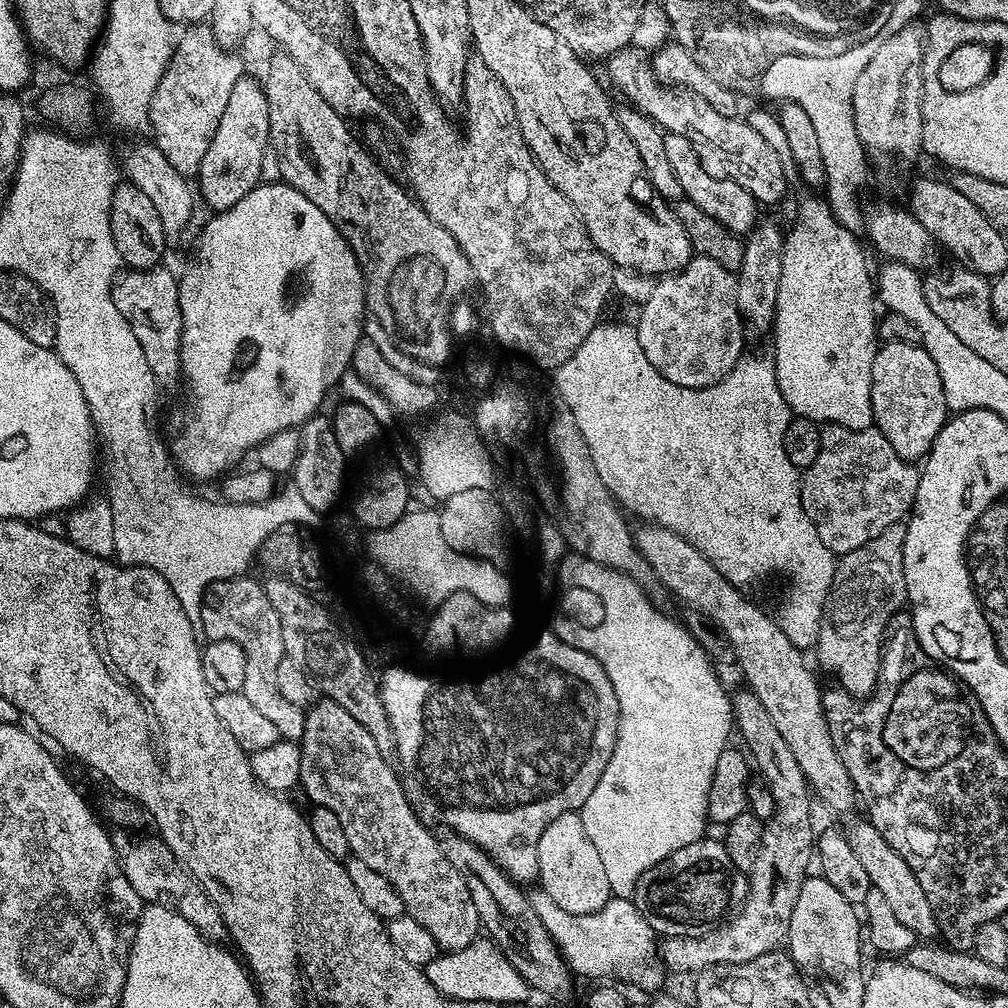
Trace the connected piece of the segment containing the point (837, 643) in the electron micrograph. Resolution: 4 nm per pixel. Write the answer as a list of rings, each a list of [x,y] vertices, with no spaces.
[[[903,523],[890,526],[878,534],[866,546],[843,553],[837,559],[836,573],[824,602],[824,614],[820,617],[820,636],[814,645],[814,652],[820,655],[820,664],[836,675],[835,683],[857,698],[867,698],[876,690],[880,681],[880,663],[884,657],[884,645],[890,632],[892,619],[900,607],[908,604],[908,583],[904,577],[904,543],[906,527]]]

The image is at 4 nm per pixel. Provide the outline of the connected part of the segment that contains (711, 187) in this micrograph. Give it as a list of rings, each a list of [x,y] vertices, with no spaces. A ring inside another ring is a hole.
[[[667,133],[664,136],[664,149],[670,166],[674,166],[674,174],[678,174],[678,182],[682,186],[684,196],[690,202],[694,202],[694,206],[698,206],[698,210],[710,214],[710,218],[722,222],[722,226],[726,226],[731,232],[737,234],[747,234],[756,227],[758,201],[749,192],[742,190],[742,186],[738,186],[738,182],[725,180],[723,176],[710,175],[701,166],[696,151],[692,148],[692,143],[686,138],[682,138],[682,134]]]

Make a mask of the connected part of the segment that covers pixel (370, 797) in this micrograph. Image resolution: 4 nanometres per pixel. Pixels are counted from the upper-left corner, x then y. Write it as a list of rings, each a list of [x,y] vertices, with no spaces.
[[[320,698],[304,713],[304,729],[298,743],[302,754],[299,787],[304,788],[313,805],[321,804],[326,806],[326,810],[334,810],[334,814],[338,814],[338,822],[346,834],[349,853],[355,859],[366,862],[370,870],[378,870],[378,874],[386,878],[386,882],[402,898],[405,913],[414,917],[430,932],[440,950],[445,953],[457,952],[473,944],[482,927],[470,891],[458,871],[442,856],[440,840],[428,833],[429,827],[409,806],[399,775],[393,765],[383,760],[366,728],[338,706],[337,702]]]

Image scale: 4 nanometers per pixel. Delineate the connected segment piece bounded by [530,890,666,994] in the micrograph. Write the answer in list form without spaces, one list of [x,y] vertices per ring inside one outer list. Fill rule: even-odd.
[[[543,890],[531,893],[534,911],[542,920],[565,962],[577,977],[613,976],[628,984],[637,984],[644,992],[661,991],[666,969],[658,955],[658,934],[628,898],[609,898],[606,906],[594,914],[566,914]]]

